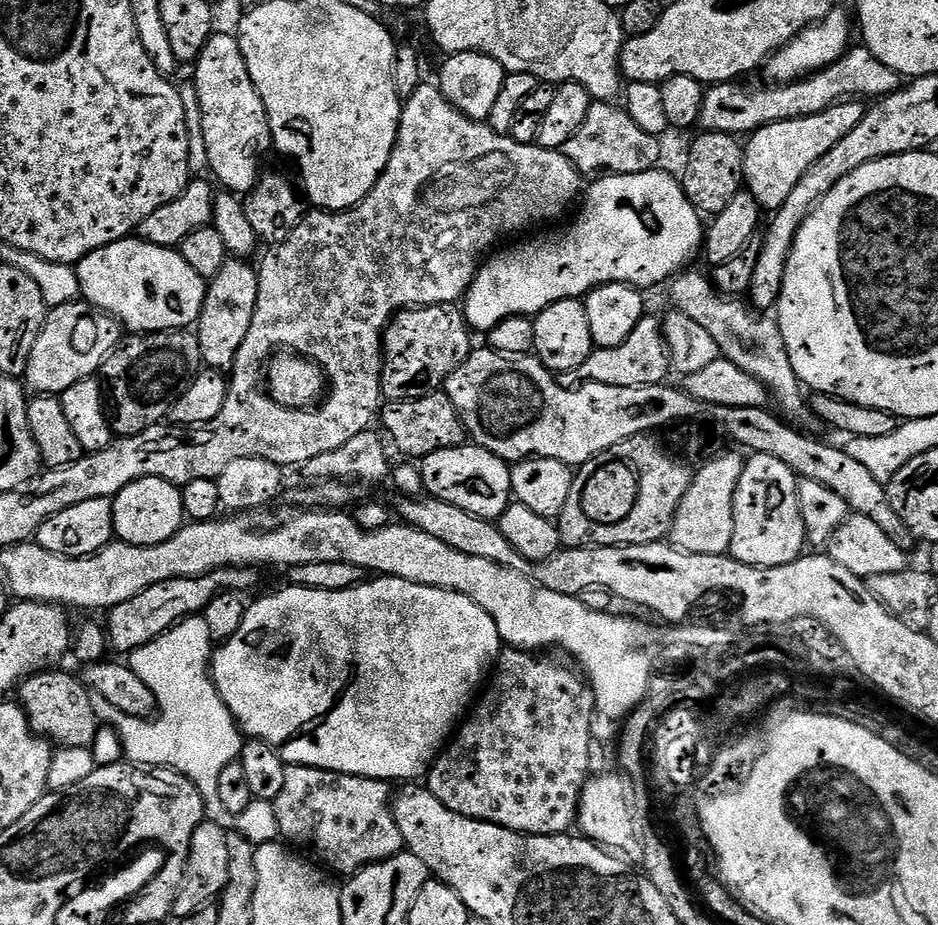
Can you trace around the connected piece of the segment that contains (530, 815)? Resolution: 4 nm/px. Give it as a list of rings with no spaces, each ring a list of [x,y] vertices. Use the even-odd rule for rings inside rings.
[[[511,646],[501,651],[486,687],[471,705],[466,719],[457,727],[444,751],[432,763],[432,769],[426,777],[426,787],[430,794],[434,794],[434,798],[438,798],[438,802],[442,802],[442,806],[446,806],[446,810],[454,810],[454,814],[462,814],[471,820],[485,820],[488,824],[497,824],[515,832],[523,832],[525,836],[562,836],[573,831],[576,824],[576,809],[580,803],[580,790],[590,776],[588,771],[589,745],[594,738],[592,716],[594,717],[596,712],[596,699],[585,677],[579,671],[571,672],[570,669],[563,668],[562,665],[555,664],[552,660],[543,660],[540,656],[543,655]]]

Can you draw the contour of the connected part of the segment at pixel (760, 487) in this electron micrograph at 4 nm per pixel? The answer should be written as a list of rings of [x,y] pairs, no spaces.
[[[752,454],[745,459],[742,478],[734,490],[734,534],[730,554],[746,566],[786,566],[805,555],[808,532],[798,510],[797,476],[770,454]]]

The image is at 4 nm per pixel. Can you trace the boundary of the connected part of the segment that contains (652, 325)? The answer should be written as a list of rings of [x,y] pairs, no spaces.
[[[646,314],[638,326],[634,326],[634,334],[630,334],[622,346],[596,348],[590,358],[586,358],[586,362],[576,368],[574,376],[578,378],[577,381],[602,386],[650,386],[665,383],[670,376],[670,361],[663,323],[659,319],[655,320],[652,314]]]

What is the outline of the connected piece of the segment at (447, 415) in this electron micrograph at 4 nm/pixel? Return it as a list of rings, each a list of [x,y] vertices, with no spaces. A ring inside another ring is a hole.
[[[443,391],[432,392],[417,400],[402,400],[392,402],[383,409],[384,428],[382,432],[390,441],[391,447],[404,455],[404,458],[423,458],[434,454],[438,450],[447,448],[458,448],[465,443],[466,433],[460,415],[454,410],[454,402],[445,396]],[[388,408],[388,409],[387,409]],[[388,436],[389,437],[388,437]]]

